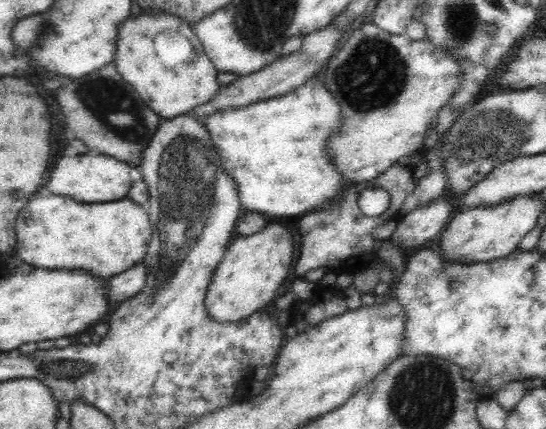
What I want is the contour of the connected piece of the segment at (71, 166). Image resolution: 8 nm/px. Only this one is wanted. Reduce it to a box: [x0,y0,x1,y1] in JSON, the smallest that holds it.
[45,153,132,203]

